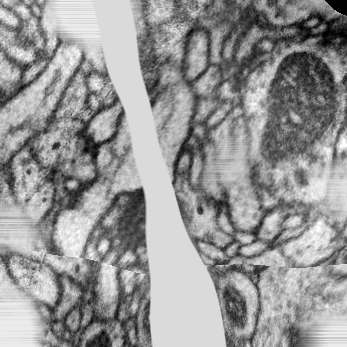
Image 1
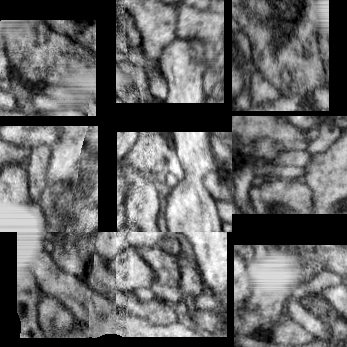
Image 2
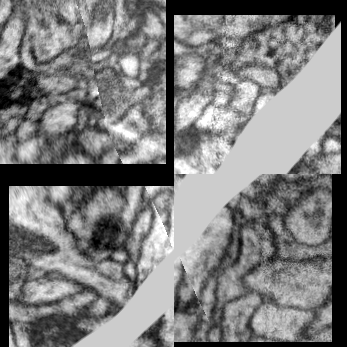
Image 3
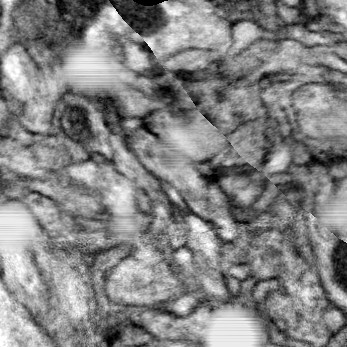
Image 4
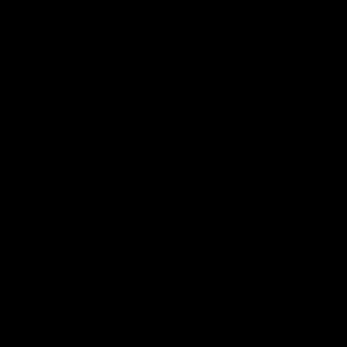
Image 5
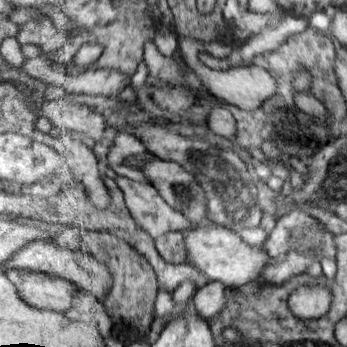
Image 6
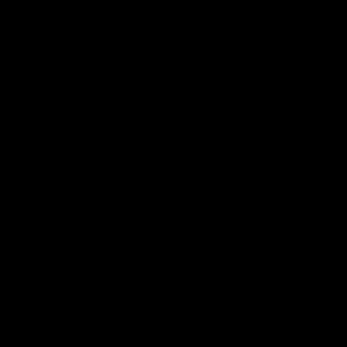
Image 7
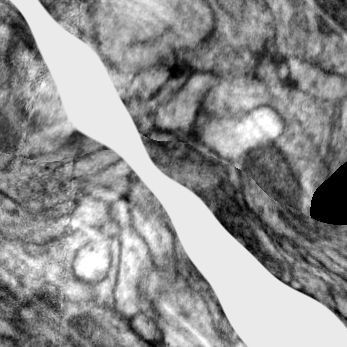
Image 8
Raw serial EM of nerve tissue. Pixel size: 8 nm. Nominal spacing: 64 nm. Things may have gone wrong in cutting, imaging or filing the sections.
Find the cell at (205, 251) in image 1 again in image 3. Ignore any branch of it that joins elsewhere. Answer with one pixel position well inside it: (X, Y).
(25, 129)

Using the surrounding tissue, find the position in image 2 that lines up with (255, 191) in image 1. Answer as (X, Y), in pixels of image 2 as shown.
(273, 94)

